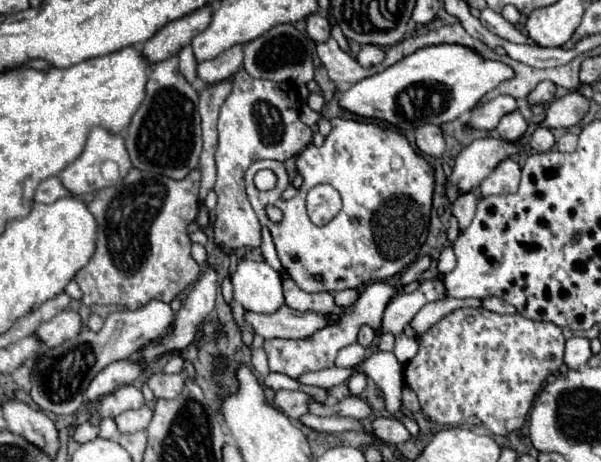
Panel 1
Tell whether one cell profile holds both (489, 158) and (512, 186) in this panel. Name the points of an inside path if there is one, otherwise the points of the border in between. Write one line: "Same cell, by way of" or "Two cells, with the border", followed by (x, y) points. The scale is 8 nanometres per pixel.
Two cells, with the border (479, 187), (482, 181), (494, 171), (500, 161), (516, 157)

